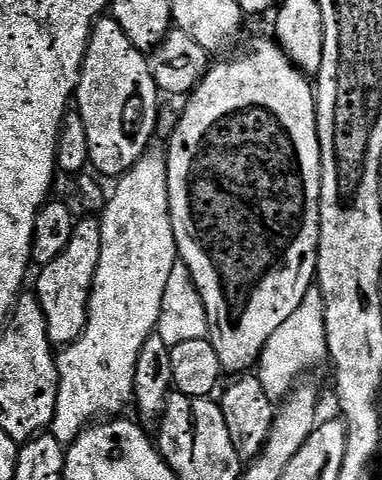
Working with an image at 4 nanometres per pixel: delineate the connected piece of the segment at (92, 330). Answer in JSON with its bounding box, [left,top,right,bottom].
[49,146,210,445]

